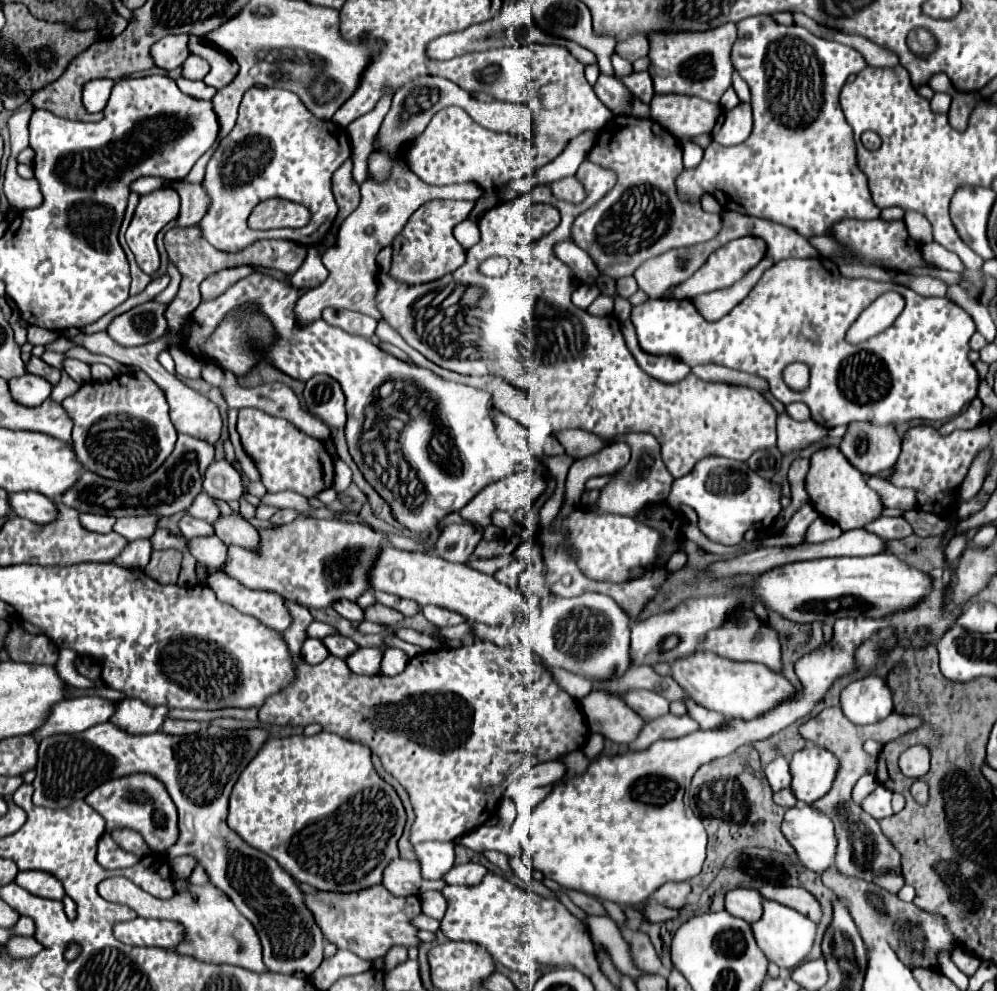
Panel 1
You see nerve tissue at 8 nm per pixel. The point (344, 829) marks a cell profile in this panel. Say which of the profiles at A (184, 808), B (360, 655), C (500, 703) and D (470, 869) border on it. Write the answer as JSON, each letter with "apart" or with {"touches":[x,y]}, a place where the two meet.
{"A":{"touches":[239,835]},"B":"apart","C":{"touches":[348,739]},"D":"apart"}

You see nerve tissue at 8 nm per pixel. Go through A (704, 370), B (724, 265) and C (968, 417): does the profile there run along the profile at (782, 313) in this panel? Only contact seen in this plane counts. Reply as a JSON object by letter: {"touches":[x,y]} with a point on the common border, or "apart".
{"A":{"touches":[737,370]},"B":{"touches":[679,299]},"C":{"touches":[960,412]}}

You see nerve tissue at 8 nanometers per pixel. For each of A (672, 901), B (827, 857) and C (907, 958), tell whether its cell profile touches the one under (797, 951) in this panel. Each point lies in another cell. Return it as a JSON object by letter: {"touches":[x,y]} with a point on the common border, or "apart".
{"A":"apart","B":"apart","C":"apart"}

